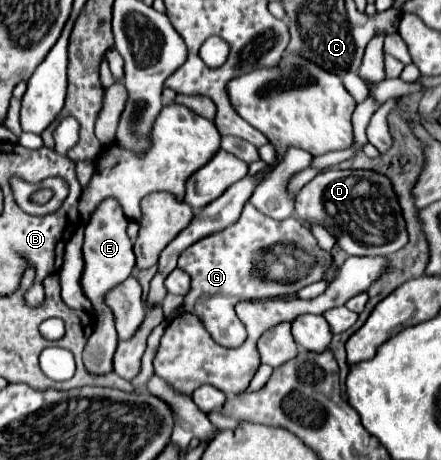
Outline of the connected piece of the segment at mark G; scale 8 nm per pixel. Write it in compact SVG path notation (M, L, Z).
M245 204L241 218L221 232L215 232L191 244L181 256L177 268L191 276L191 290L185 296L185 312L197 314L213 340L221 346L239 346L247 332L233 314L233 306L241 300L269 298L279 294L295 294L313 282L323 280L331 254L317 246L315 236L297 218L273 220L261 214L253 204Z

